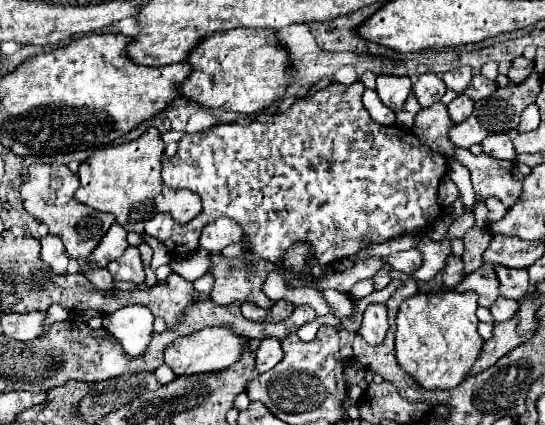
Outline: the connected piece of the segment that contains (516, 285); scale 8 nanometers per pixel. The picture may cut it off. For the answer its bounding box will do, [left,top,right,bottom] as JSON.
[496,266,528,302]

